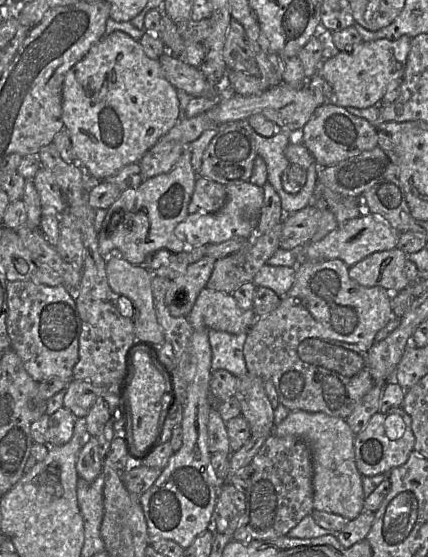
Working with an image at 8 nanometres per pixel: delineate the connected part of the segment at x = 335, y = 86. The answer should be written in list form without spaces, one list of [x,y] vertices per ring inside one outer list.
[[[407,35],[395,41],[364,41],[350,53],[339,51],[336,56],[324,60],[318,73],[332,86],[332,103],[359,109],[378,106],[388,86],[393,81],[402,80],[410,43],[411,38]]]

